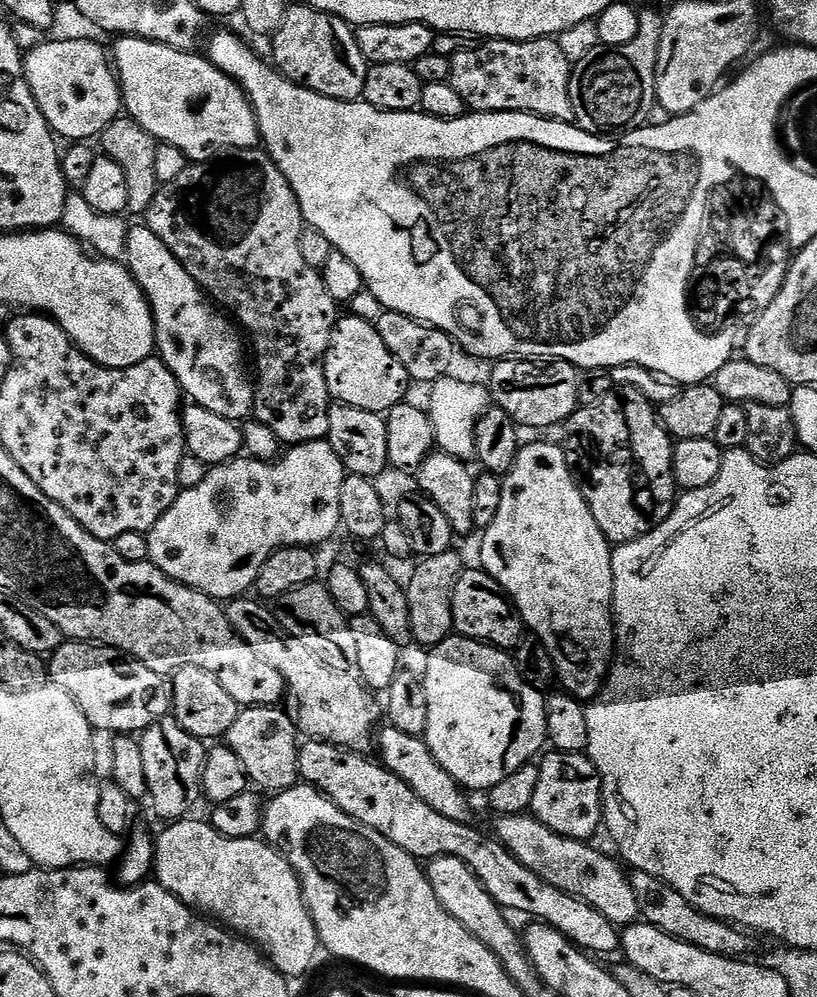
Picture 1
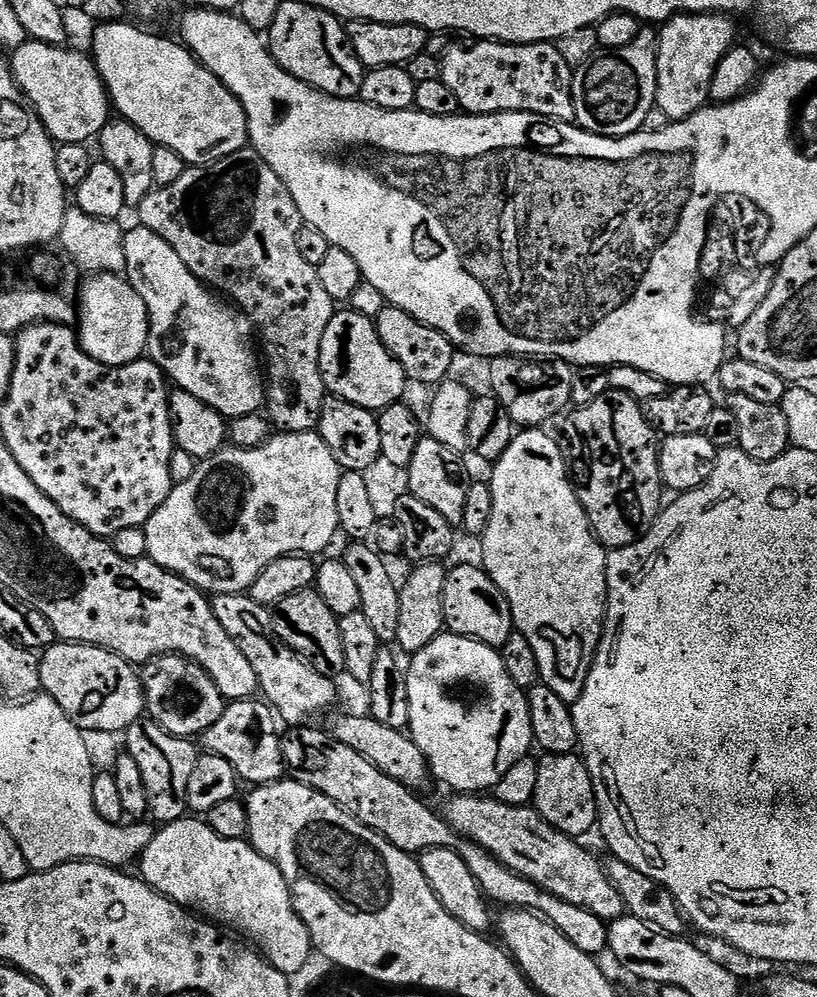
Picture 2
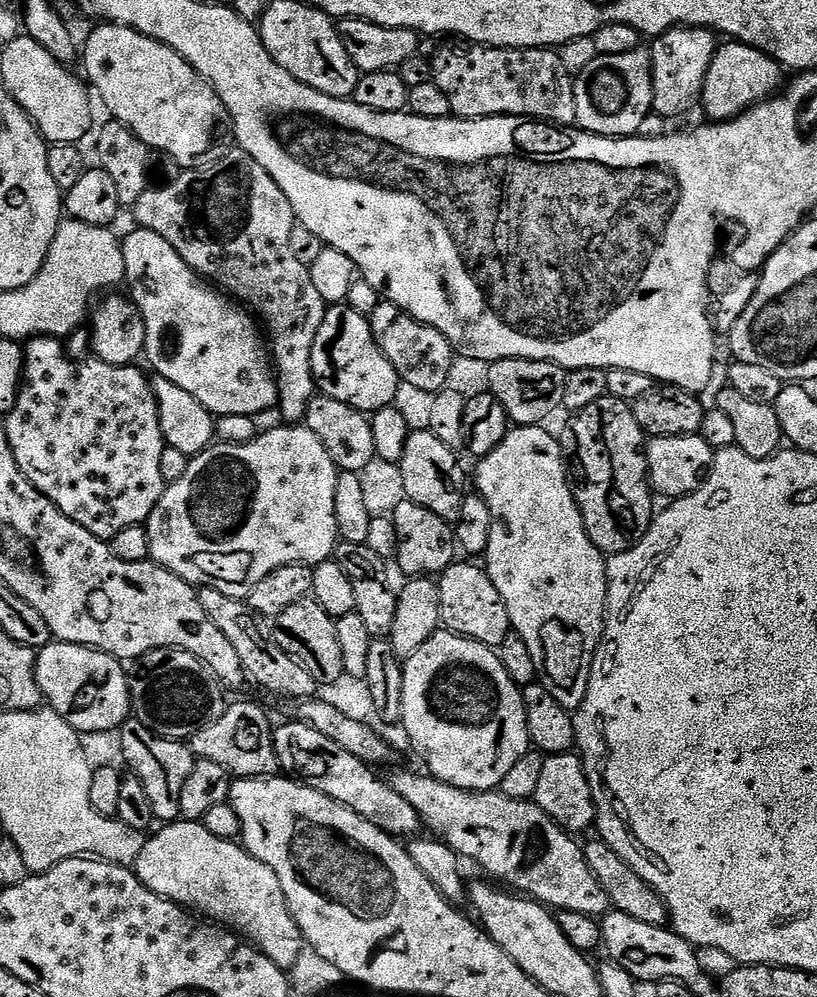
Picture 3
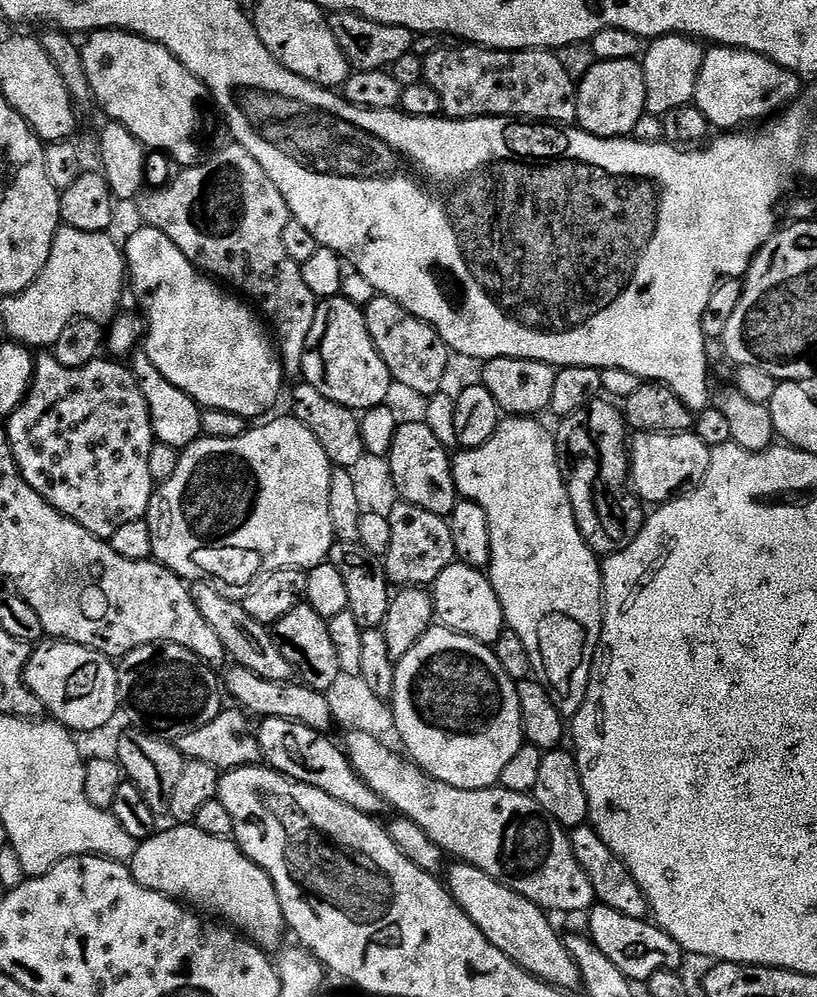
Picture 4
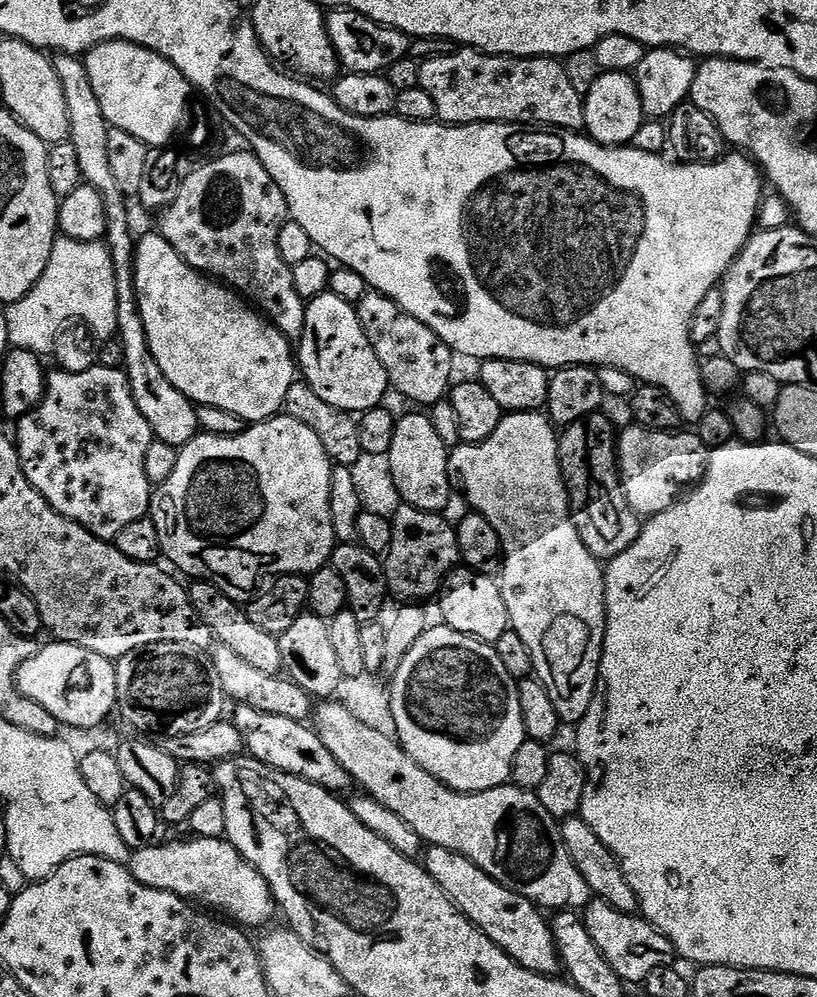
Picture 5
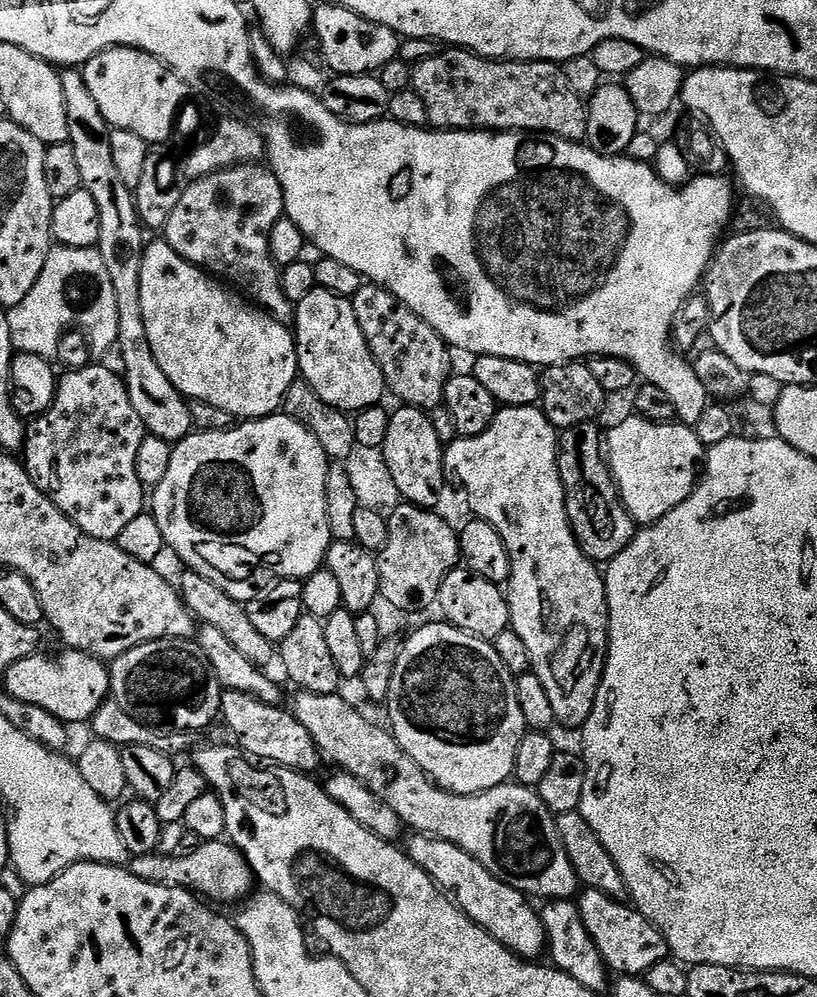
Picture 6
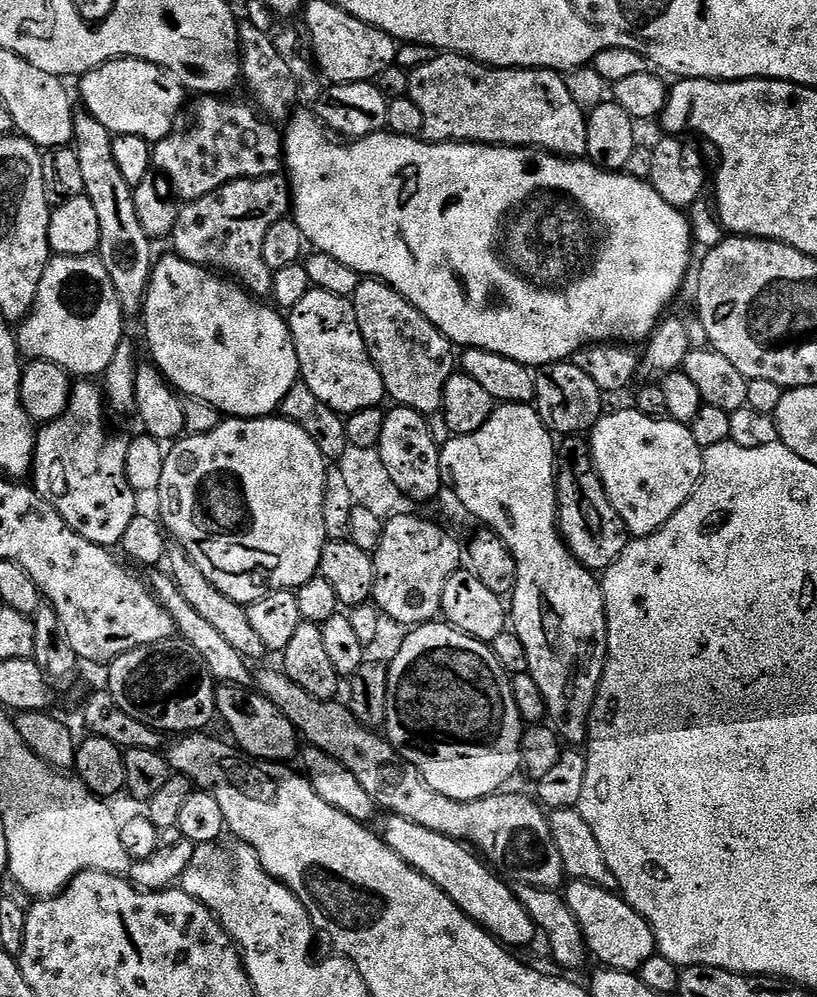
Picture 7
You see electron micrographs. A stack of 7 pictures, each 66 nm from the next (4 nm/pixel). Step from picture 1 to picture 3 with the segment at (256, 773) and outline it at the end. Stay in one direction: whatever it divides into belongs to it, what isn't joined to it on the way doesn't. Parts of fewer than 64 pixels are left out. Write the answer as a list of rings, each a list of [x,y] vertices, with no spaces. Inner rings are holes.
[[[229,703],[213,724],[199,728],[191,736],[190,747],[196,760],[218,762],[218,766],[226,766],[236,778],[275,776],[281,771],[276,757],[274,723],[260,704]]]

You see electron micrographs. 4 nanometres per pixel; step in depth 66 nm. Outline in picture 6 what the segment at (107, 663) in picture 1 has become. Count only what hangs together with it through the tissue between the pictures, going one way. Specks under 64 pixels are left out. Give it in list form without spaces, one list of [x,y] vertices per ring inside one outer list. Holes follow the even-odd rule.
[[[64,650],[57,660],[43,654],[22,658],[6,670],[2,682],[18,702],[42,706],[42,710],[54,714],[67,725],[91,721],[99,707],[109,699],[112,687],[112,677],[105,661],[71,650]]]

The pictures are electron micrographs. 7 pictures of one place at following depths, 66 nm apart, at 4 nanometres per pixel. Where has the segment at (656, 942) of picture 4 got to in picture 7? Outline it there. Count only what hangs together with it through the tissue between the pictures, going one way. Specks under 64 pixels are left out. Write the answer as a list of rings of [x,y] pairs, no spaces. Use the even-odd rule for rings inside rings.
[[[572,880],[563,889],[562,895],[568,903],[570,914],[578,920],[589,953],[597,956],[603,967],[635,973],[649,958],[657,955],[651,926],[624,901],[623,896],[585,880]]]

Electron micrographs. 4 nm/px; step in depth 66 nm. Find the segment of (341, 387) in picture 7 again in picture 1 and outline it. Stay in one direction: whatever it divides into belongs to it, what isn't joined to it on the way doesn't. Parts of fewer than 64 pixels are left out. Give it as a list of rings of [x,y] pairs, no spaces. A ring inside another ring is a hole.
[[[351,314],[341,315],[336,321],[328,353],[324,355],[324,373],[328,395],[333,401],[381,414],[405,403],[407,396],[404,395],[410,385],[406,366],[386,350],[386,342],[382,342],[375,323]]]

